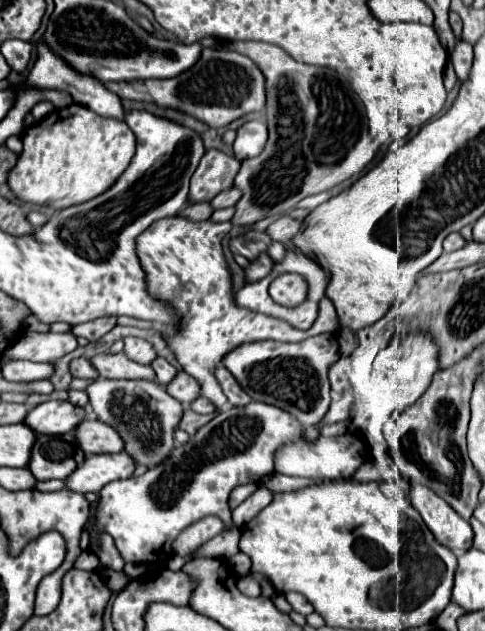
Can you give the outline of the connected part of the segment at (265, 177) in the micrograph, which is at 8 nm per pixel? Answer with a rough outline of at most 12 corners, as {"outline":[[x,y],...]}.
{"outline":[[221,41],[265,75],[261,155],[235,227],[285,215],[367,167],[379,141],[333,69]]}

